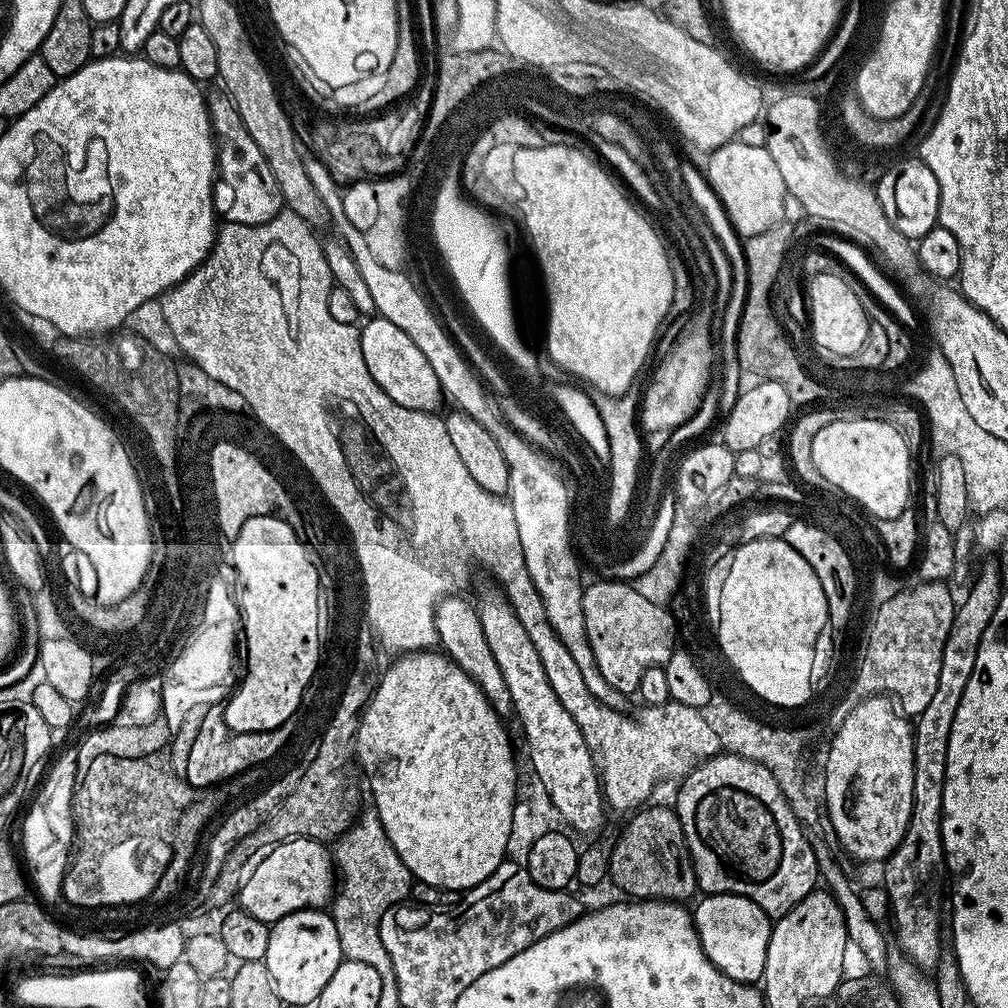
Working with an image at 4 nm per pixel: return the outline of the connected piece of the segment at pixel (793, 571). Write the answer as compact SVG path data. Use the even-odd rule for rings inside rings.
M752 538L744 549L738 550L737 556L730 562L722 577L722 583L724 585L720 588L720 616L718 616L722 642L718 646L719 651L727 650L728 657L736 660L738 674L744 675L744 680L747 684L752 684L755 692L764 692L768 700L780 700L780 704L796 704L796 700L804 700L804 696L808 696L808 664L812 664L812 643L816 641L816 632L820 632L820 628L828 624L826 594L822 594L822 582L818 582L818 574L810 570L810 562L806 562L806 558L802 558L802 554L798 554L798 550L794 550L794 546L790 546L782 538L775 540Z

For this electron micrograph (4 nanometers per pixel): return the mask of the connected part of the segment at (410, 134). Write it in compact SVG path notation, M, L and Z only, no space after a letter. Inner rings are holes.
M421 79L407 102L389 107L379 114L360 118L364 120L318 121L312 128L310 141L314 156L340 186L356 184L359 180L375 182L381 177L395 176L407 164L416 149L421 127L432 108L433 87L431 79Z

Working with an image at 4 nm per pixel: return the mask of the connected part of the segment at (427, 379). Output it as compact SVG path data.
M372 318L365 324L368 325L360 328L362 358L366 358L366 370L370 370L374 382L378 382L378 386L382 386L382 390L386 390L386 394L398 402L398 406L419 412L436 412L440 399L444 400L446 395L422 351L414 346L405 331L398 330L386 319Z

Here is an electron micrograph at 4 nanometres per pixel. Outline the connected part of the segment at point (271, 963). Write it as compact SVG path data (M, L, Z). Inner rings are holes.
M303 908L291 912L286 914L286 918L271 925L268 933L270 946L266 946L263 961L266 970L270 970L270 978L274 982L274 990L278 990L281 1005L315 1005L318 994L322 994L326 982L330 982L334 970L338 970L344 959L342 942L338 942L338 926L334 926L331 911Z

